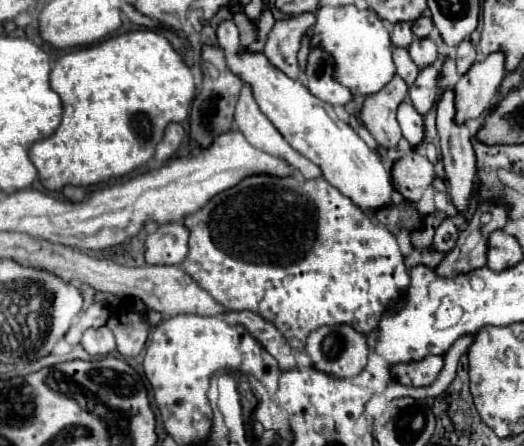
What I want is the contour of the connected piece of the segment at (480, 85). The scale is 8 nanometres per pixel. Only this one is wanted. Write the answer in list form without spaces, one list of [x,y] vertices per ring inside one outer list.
[[[502,50],[492,52],[476,62],[454,86],[456,90],[456,120],[466,122],[478,118],[490,104],[506,76],[506,56]]]

